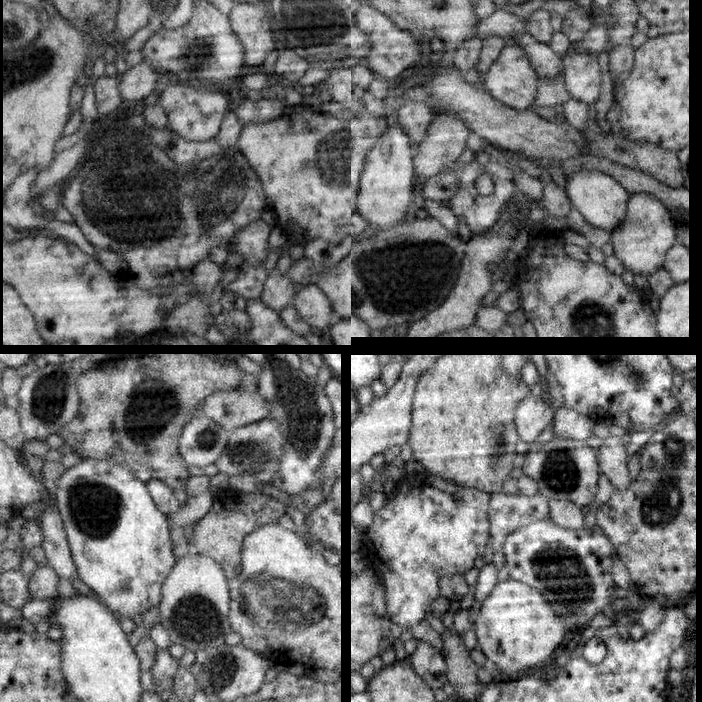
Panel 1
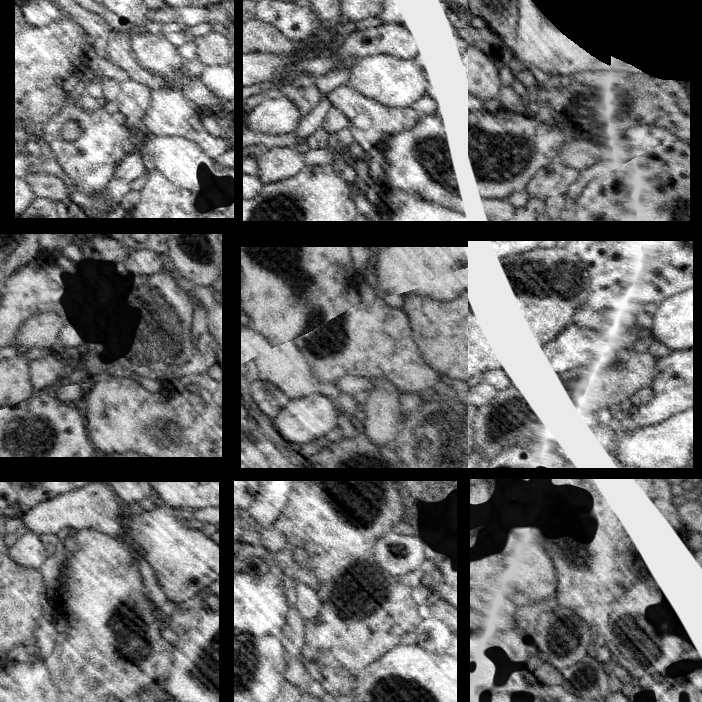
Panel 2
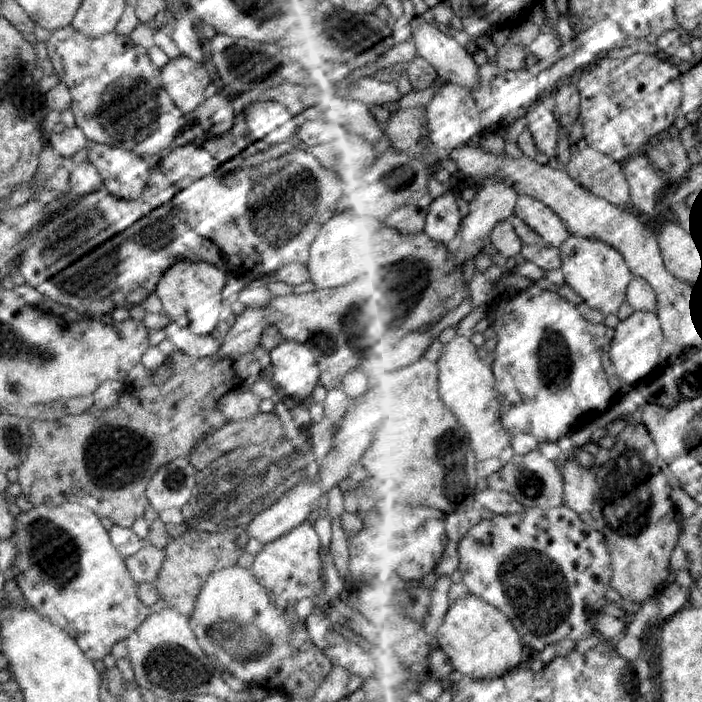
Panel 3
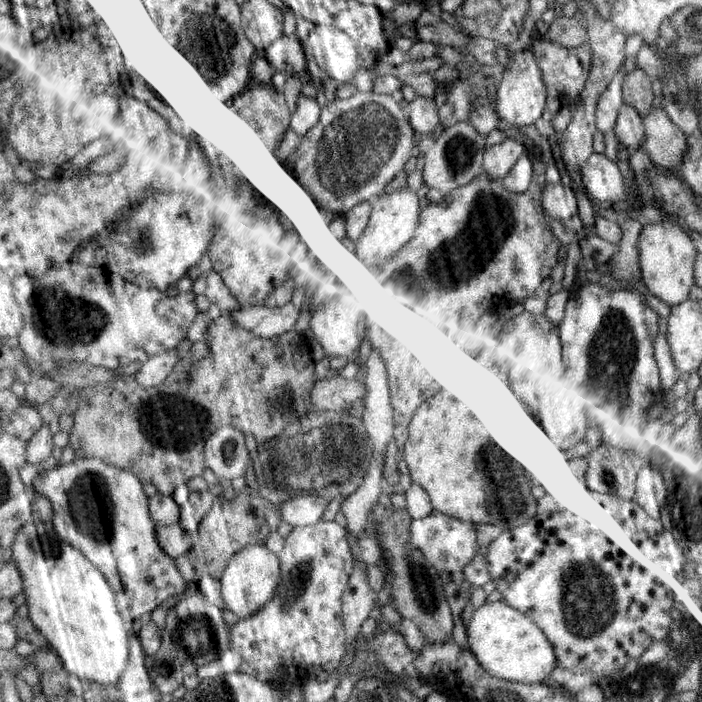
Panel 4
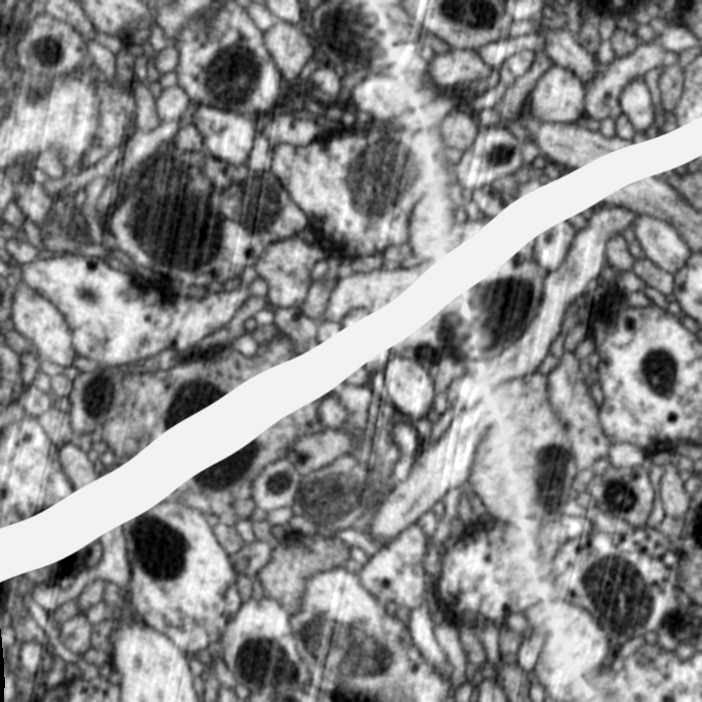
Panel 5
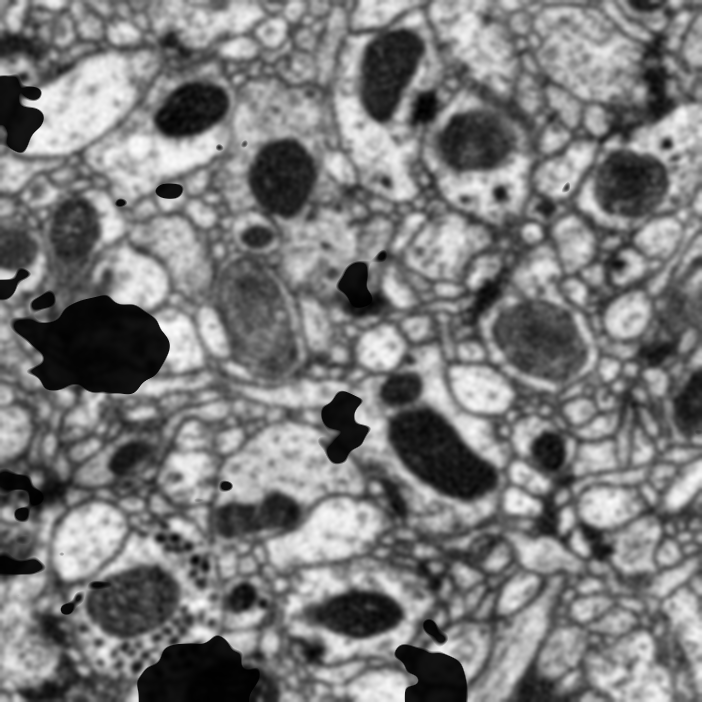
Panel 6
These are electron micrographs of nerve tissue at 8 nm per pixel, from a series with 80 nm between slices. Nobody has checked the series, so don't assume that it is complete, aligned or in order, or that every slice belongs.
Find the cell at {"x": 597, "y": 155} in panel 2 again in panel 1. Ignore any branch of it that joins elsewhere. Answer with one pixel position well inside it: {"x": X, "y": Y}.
{"x": 613, "y": 459}

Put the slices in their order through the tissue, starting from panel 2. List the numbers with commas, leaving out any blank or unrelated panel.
2, 4, 6, 3, 5, 1

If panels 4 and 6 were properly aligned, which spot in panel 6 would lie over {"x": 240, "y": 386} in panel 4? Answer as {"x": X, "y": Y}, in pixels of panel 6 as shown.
{"x": 323, "y": 247}

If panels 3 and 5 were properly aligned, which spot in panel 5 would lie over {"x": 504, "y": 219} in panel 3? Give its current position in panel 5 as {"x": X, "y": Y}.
{"x": 617, "y": 236}

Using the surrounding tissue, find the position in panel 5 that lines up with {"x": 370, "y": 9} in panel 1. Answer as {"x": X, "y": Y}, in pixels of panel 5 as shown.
{"x": 418, "y": 18}

